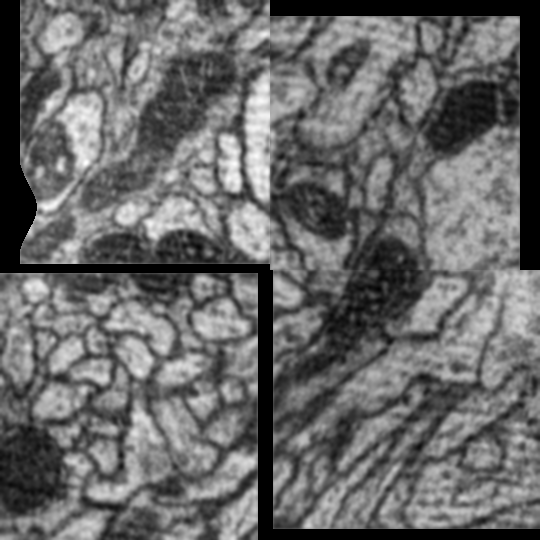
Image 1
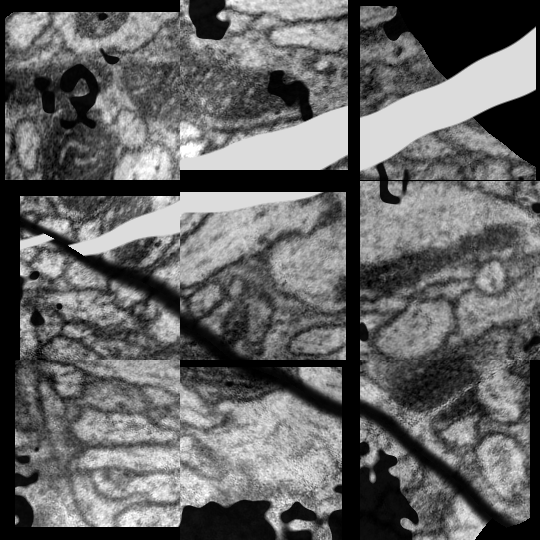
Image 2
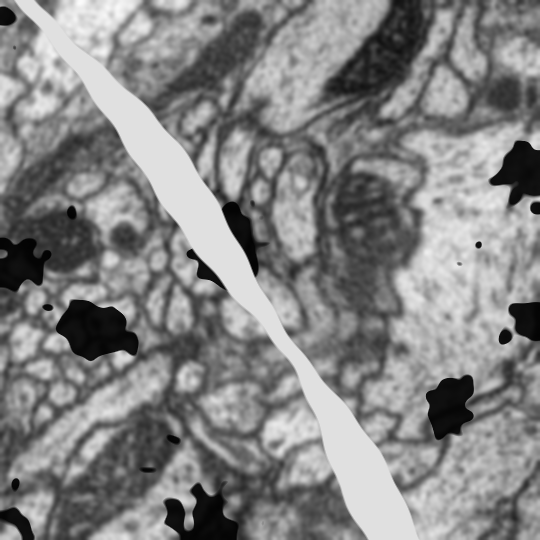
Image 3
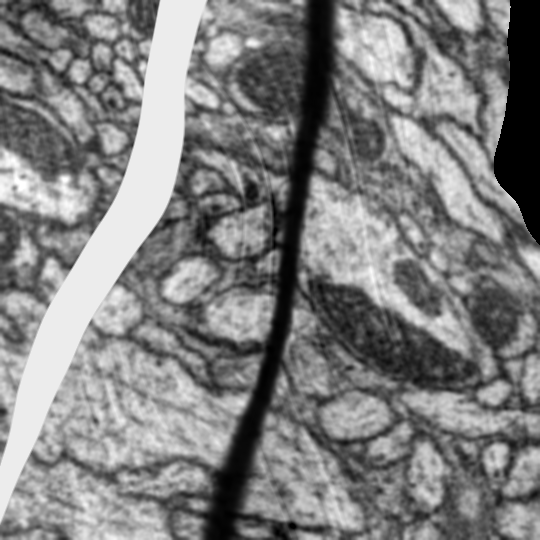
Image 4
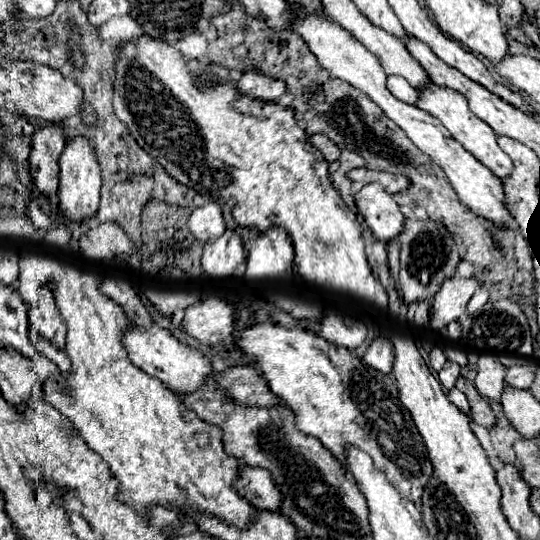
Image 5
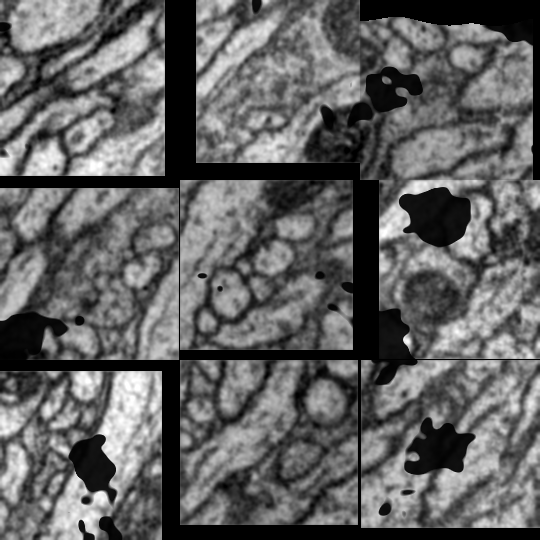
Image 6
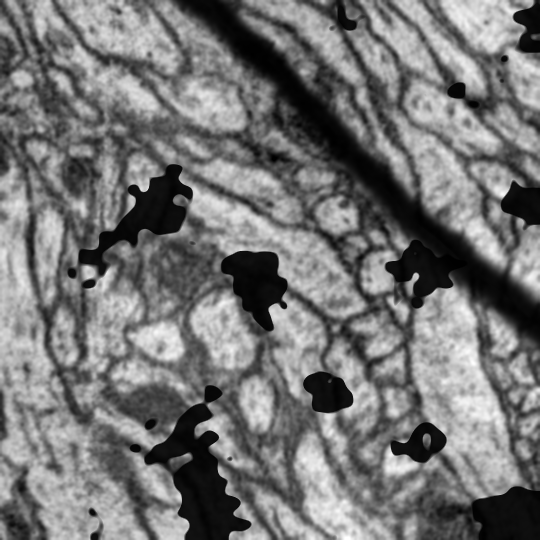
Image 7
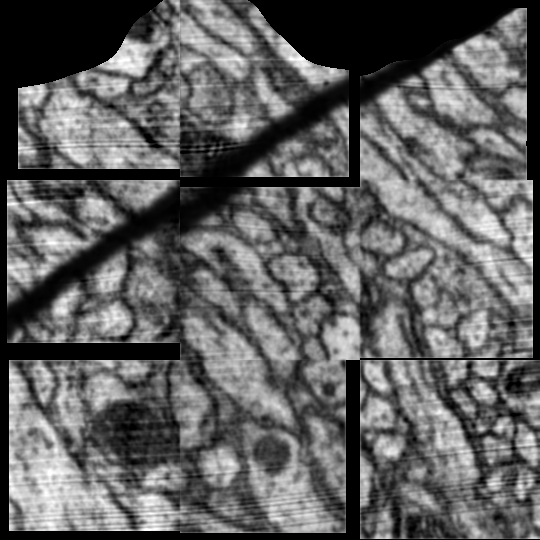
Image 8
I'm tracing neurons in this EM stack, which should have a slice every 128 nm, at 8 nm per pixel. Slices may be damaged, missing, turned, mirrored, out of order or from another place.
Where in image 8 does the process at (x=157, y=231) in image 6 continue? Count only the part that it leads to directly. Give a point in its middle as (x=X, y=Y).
(x=378, y=238)

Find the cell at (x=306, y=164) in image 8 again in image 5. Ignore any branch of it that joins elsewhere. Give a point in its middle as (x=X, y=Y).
(x=266, y=88)

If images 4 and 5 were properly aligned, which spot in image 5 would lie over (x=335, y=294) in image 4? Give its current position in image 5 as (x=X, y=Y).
(x=195, y=160)

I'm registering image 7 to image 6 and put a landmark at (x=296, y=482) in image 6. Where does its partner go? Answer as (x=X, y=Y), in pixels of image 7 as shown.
(x=292, y=485)

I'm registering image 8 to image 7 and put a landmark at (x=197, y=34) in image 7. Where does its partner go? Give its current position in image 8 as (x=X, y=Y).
(x=173, y=133)

